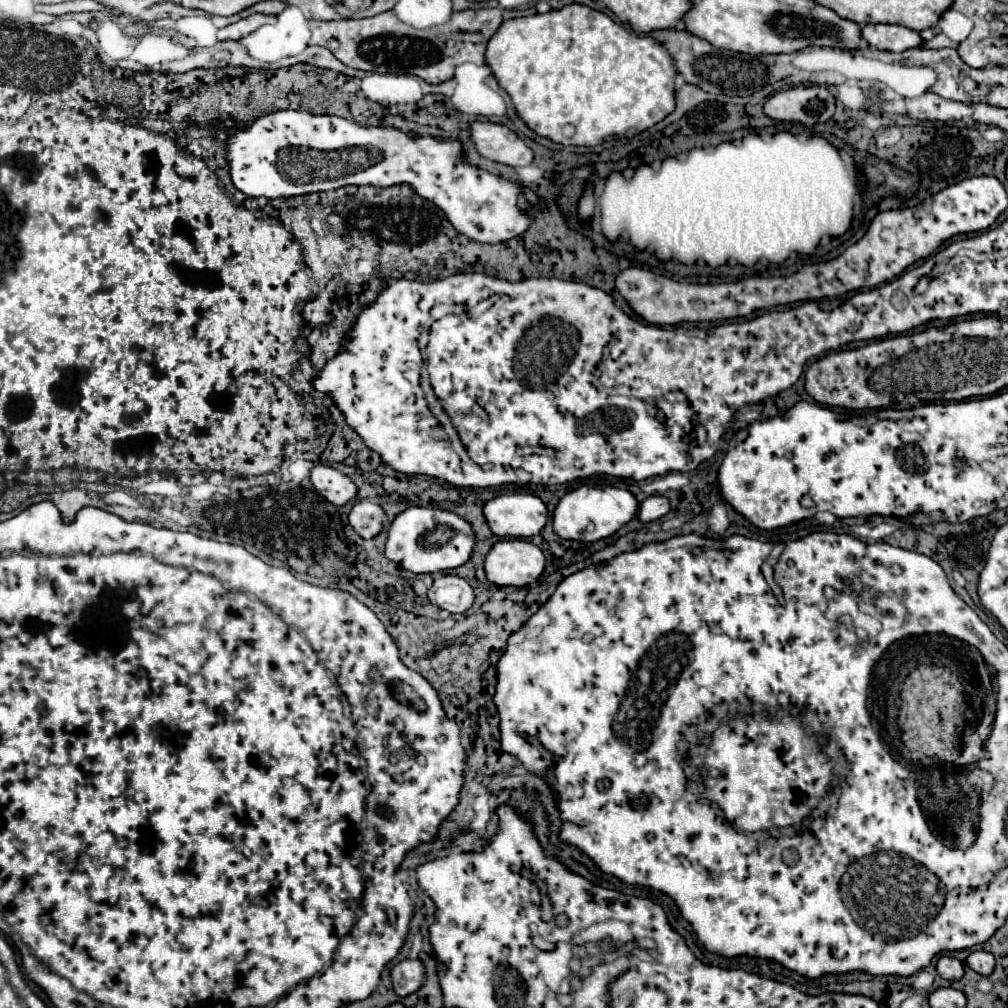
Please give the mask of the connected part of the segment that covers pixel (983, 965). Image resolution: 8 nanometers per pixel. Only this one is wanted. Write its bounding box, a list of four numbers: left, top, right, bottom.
[966,950,996,976]

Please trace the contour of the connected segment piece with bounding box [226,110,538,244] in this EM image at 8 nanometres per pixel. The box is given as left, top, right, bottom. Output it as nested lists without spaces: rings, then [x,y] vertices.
[[[280,110],[268,116],[260,116],[254,120],[250,128],[234,132],[236,136],[228,138],[226,160],[230,162],[230,174],[234,186],[250,198],[260,198],[260,196],[290,198],[290,196],[336,190],[350,184],[372,184],[384,188],[408,182],[422,198],[434,202],[440,210],[444,210],[448,220],[458,232],[462,232],[470,240],[486,244],[522,236],[530,226],[530,218],[518,206],[518,198],[524,196],[530,204],[538,202],[532,190],[512,184],[478,166],[462,162],[460,158],[462,148],[456,140],[438,140],[432,136],[410,138],[394,128],[360,128],[360,124],[352,120],[344,120],[338,116],[314,116],[310,112],[298,112],[298,110]]]

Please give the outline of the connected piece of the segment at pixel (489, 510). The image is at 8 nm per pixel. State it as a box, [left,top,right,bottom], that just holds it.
[484,494,548,538]

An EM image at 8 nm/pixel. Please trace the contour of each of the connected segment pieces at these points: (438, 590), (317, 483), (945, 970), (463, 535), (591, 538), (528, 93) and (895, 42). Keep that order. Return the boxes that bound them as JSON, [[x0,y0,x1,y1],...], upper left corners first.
[[428,574,474,612],[312,464,356,506],[938,956,964,980],[386,506,476,574],[554,486,638,542],[486,4,676,146],[862,24,922,52]]

